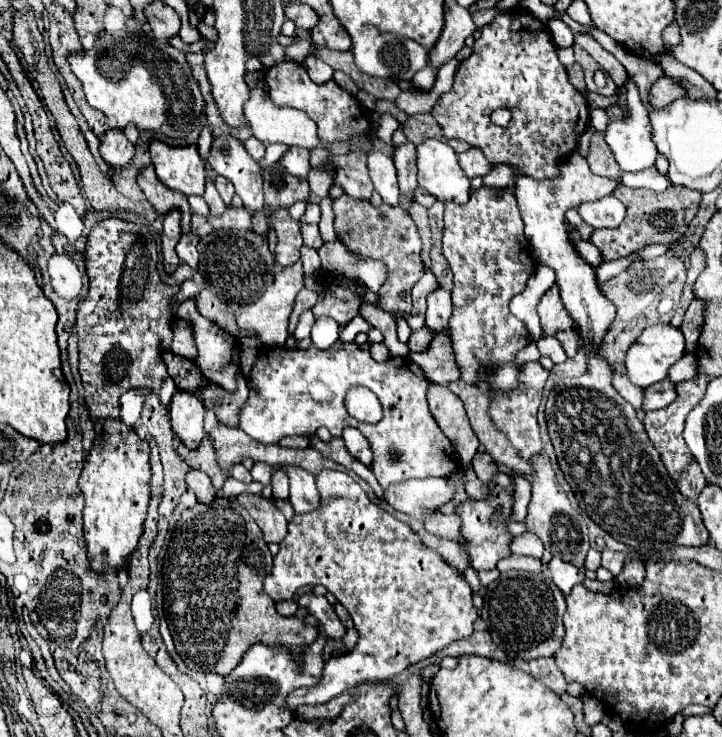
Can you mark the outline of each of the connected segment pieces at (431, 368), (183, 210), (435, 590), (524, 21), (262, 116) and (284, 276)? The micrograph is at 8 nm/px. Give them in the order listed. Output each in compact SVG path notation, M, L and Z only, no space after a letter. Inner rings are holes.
M450 334L448 336L436 336L428 350L424 352L410 352L408 354L412 362L416 362L424 374L428 376L430 382L436 384L448 384L458 380L456 372L456 362L452 360L452 342Z
M152 164L138 174L138 186L142 188L142 192L146 194L146 200L156 208L160 216L166 216L172 210L180 210L182 234L190 232L192 210L188 206L188 200L184 200L184 196L172 196L172 192L168 192L168 188L164 188L160 180L156 180L156 174L152 172Z
M336 470L320 472L316 482L322 498L320 508L310 514L296 514L290 520L288 534L280 542L280 552L274 558L272 572L264 578L264 590L274 602L280 602L294 598L304 586L322 584L348 610L360 638L350 654L336 656L326 662L322 678L324 682L316 684L314 688L296 688L286 696L286 706L290 710L296 710L304 704L324 704L366 680L390 680L410 664L432 656L456 640L468 638L474 632L472 624L478 618L478 612L472 604L472 590L464 576L446 564L438 552L426 548L406 524L370 502L358 482L354 482L346 472Z
M512 10L498 14L492 24L480 30L480 38L476 38L472 46L472 56L458 66L452 92L440 98L432 116L442 126L446 138L464 140L480 148L490 164L512 164L522 168L524 174L542 180L554 176L554 166L576 148L580 134L588 128L590 110L584 94L568 82L568 74L558 60L548 28L528 10ZM498 108L512 110L512 120L506 128L494 126L490 120L490 114Z
M264 82L250 90L250 100L244 106L246 120L252 128L252 134L262 140L264 144L286 144L286 146L300 146L300 148L314 148L316 140L316 124L302 112L302 110L292 110L292 108L276 108L268 100L268 92L264 88Z
M296 262L292 266L286 266L280 270L280 274L274 276L274 282L270 286L270 290L266 290L254 304L248 304L240 310L236 322L240 326L240 330L250 330L256 332L256 336L262 340L264 346L284 346L286 338L288 338L288 318L294 306L294 298L298 296L298 292L304 288L304 272L302 272L302 262Z

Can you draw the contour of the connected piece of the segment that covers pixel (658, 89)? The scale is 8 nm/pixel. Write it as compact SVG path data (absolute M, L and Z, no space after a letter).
M660 78L658 82L652 84L652 90L650 90L650 104L654 108L664 108L668 104L672 104L674 100L682 98L684 96L684 90L676 84L672 84L668 78Z

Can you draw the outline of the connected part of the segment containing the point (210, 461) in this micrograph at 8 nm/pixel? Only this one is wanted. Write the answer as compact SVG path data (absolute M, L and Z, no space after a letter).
M204 438L204 444L200 444L198 450L188 450L188 448L182 448L180 442L176 442L176 448L178 448L178 454L182 456L182 460L190 466L190 468L196 468L196 470L202 470L204 474L208 474L212 478L212 484L220 490L222 484L224 484L224 476L220 476L220 468L216 464L216 458L214 458L214 452L212 452L212 442L208 438Z

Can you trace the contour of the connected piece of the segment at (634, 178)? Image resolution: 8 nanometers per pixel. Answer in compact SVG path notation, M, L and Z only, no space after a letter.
M650 166L642 172L634 172L634 174L624 174L622 176L622 184L628 188L648 188L654 192L664 192L672 186L670 178L666 174L660 174L656 170L656 166Z

